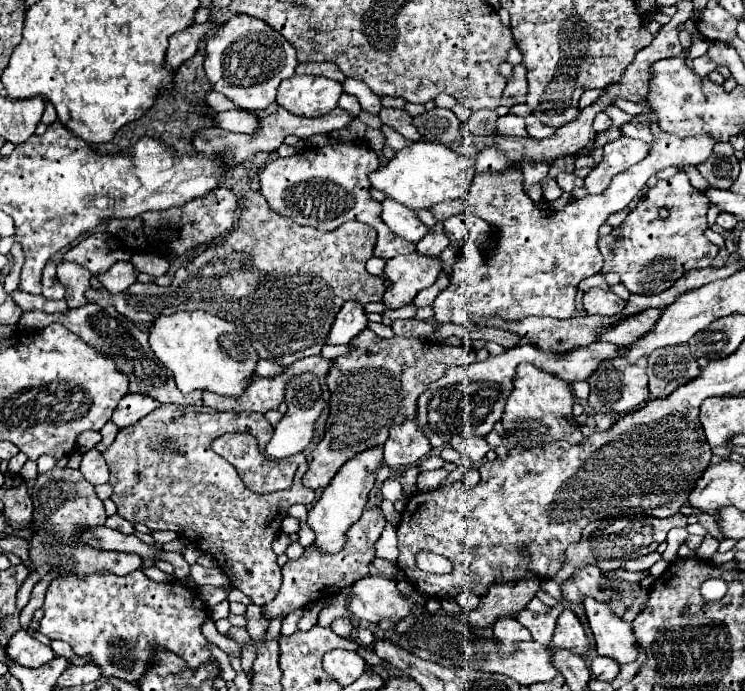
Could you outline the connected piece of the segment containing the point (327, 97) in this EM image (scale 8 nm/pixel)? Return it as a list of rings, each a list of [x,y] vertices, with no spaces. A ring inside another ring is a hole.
[[[295,74],[279,84],[277,104],[295,116],[315,118],[337,108],[341,94],[341,84],[331,78]]]

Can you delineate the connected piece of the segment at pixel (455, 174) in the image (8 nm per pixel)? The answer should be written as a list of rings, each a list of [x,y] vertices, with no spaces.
[[[413,142],[403,150],[395,152],[395,156],[385,166],[371,172],[369,182],[371,188],[385,192],[387,198],[411,210],[417,210],[417,208],[431,208],[445,200],[467,196],[473,174],[475,174],[473,160],[459,156],[449,146],[437,142]]]

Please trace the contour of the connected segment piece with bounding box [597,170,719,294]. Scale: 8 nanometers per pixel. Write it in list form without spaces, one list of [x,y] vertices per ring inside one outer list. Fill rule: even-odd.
[[[681,170],[675,176],[667,178],[667,180],[659,180],[655,186],[649,188],[649,192],[637,202],[635,210],[629,212],[629,216],[625,218],[625,222],[621,226],[617,226],[609,236],[599,238],[599,252],[603,254],[605,262],[603,262],[603,270],[601,272],[617,272],[621,276],[623,286],[631,292],[631,294],[659,294],[665,288],[669,288],[673,284],[673,280],[677,280],[679,276],[687,274],[693,268],[707,268],[711,264],[711,260],[717,256],[719,248],[715,244],[711,244],[705,236],[705,230],[709,228],[707,224],[707,208],[709,208],[709,200],[695,190],[689,184],[687,174]],[[659,208],[669,208],[669,218],[659,218],[657,210]]]

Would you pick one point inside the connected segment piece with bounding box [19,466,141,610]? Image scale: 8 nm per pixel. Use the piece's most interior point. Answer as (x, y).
(65, 505)

